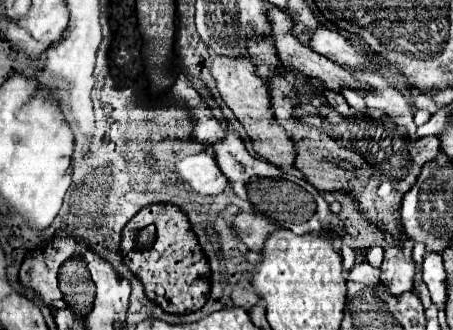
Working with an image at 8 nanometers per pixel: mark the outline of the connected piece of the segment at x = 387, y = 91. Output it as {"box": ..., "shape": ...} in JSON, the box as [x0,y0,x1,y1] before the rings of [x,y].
{"box":[351,71,417,137],"shape":[[[353,71],[351,75],[359,81],[365,81],[371,85],[371,91],[357,91],[359,95],[365,97],[367,107],[375,107],[375,109],[383,109],[387,113],[397,113],[395,117],[391,117],[397,125],[405,125],[405,129],[409,131],[411,137],[415,137],[415,129],[417,125],[413,123],[413,107],[407,101],[405,95],[401,95],[399,89],[395,89],[383,75],[375,75],[371,71]]]}

